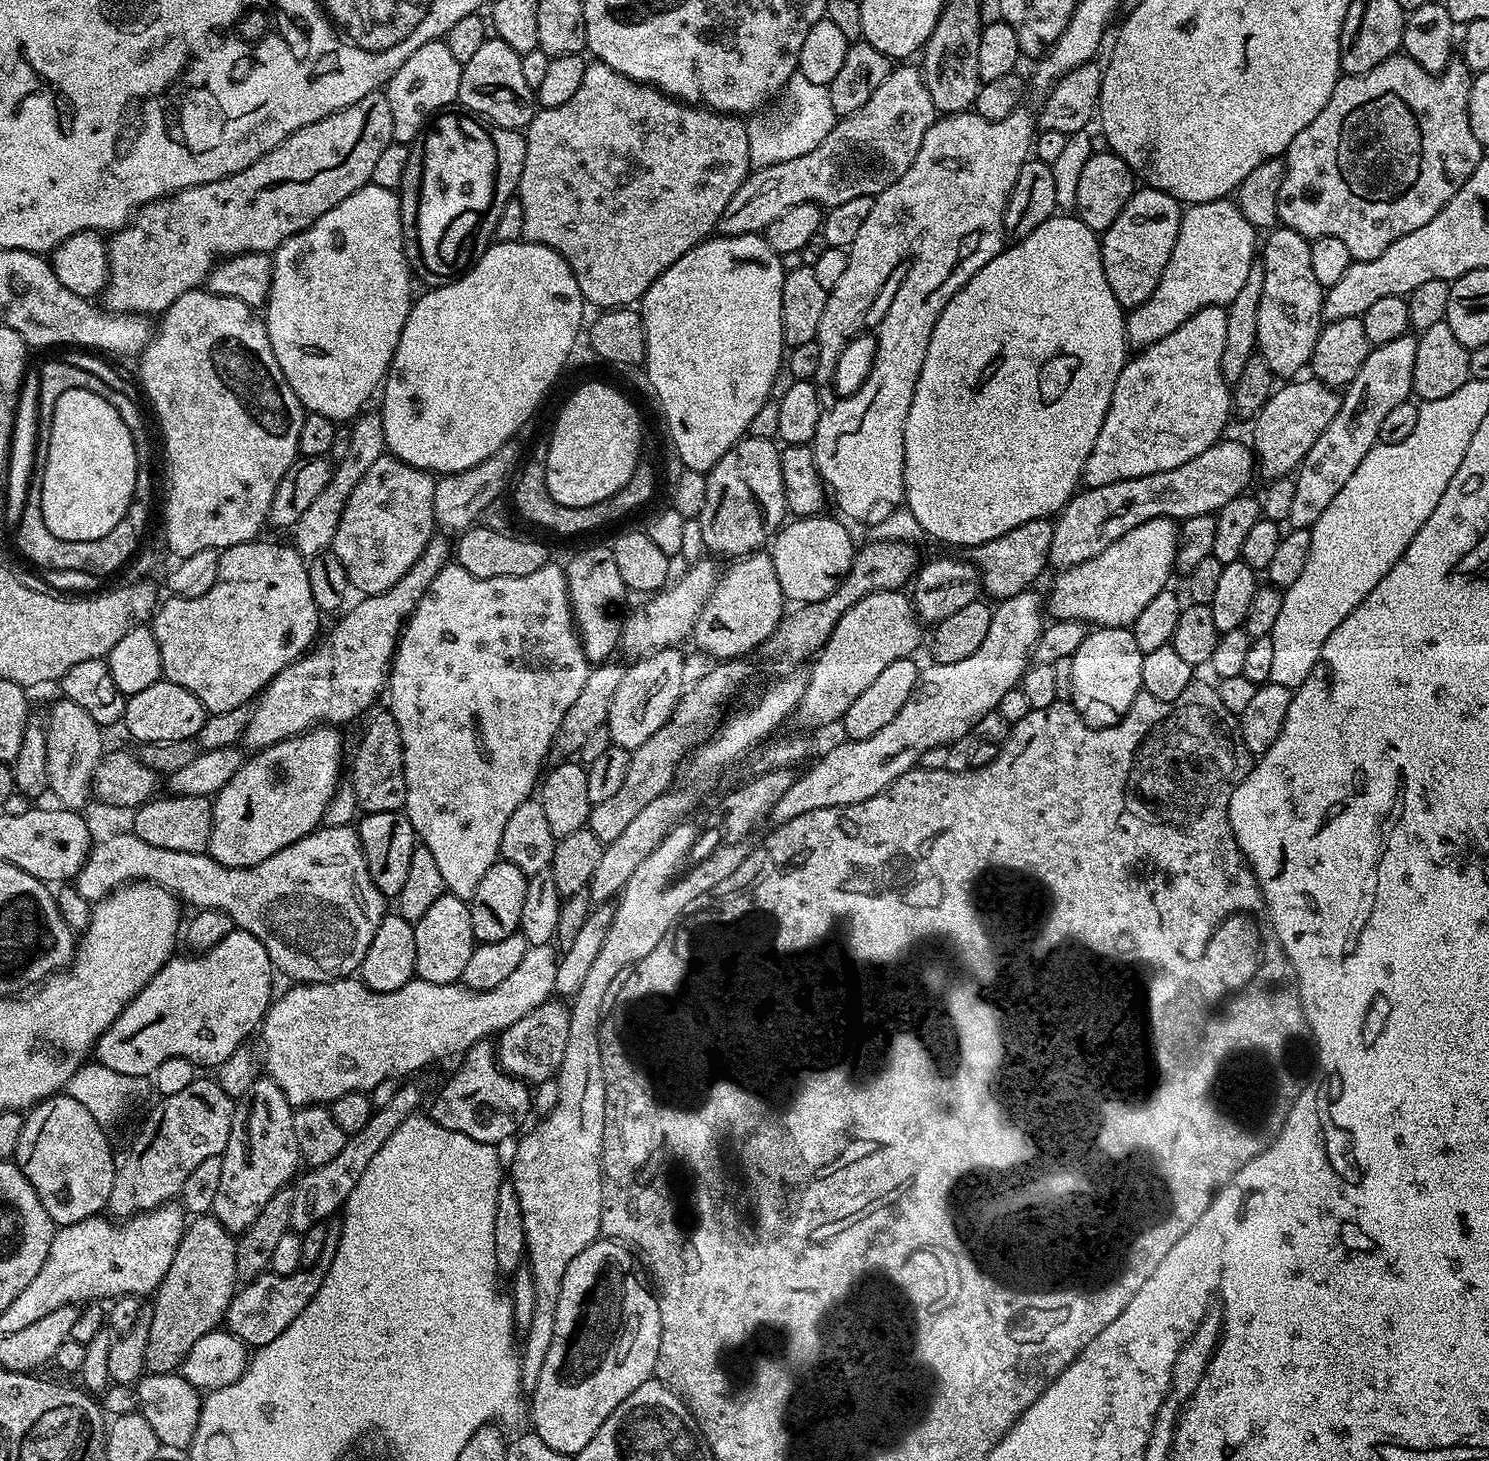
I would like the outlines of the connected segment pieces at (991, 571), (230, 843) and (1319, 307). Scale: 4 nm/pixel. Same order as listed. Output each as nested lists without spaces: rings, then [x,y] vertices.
[[[1048,518],[1022,522],[1022,526],[1014,526],[1014,530],[971,549],[970,560],[980,571],[981,589],[985,593],[989,592],[994,598],[993,601],[999,602],[1031,589],[1032,583],[1039,578],[1040,571],[1049,567],[1052,525],[1053,521]]]
[[[317,726],[269,748],[253,751],[252,757],[241,763],[234,778],[230,778],[230,782],[226,782],[212,800],[212,833],[208,843],[212,859],[227,868],[253,868],[258,862],[278,854],[278,850],[295,844],[309,832],[317,831],[324,811],[341,783],[340,755],[344,752],[344,744],[340,741],[340,732],[341,729],[336,726]]]
[[[1283,226],[1271,229],[1267,236],[1268,241],[1262,244],[1264,277],[1262,296],[1258,302],[1256,346],[1273,377],[1292,378],[1303,364],[1305,367],[1312,359],[1322,327],[1325,289],[1321,288],[1318,278],[1314,278],[1309,237]]]

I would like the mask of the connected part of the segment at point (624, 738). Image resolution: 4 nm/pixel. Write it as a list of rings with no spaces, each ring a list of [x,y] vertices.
[[[679,647],[663,648],[648,653],[624,668],[622,686],[618,686],[618,694],[614,694],[606,725],[615,747],[631,750],[642,746],[646,738],[658,734],[658,730],[662,730],[662,726],[668,723],[676,703],[686,691],[683,674],[684,655]]]

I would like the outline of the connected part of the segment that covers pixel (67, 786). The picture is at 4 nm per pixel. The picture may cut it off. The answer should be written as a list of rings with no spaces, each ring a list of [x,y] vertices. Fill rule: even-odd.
[[[63,698],[57,699],[58,702],[48,712],[48,720],[46,719],[46,762],[48,763],[48,787],[51,795],[56,795],[55,803],[65,810],[84,810],[90,801],[90,789],[92,786],[92,775],[96,772],[96,767],[105,755],[104,740],[100,737],[102,732],[101,725],[94,722],[94,718],[90,718],[90,714],[86,714],[86,710],[82,710],[82,706],[74,706],[74,702]]]

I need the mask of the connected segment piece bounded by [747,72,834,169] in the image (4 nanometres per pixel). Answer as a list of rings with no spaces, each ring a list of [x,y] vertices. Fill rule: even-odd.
[[[793,73],[790,81],[792,92],[792,114],[786,112],[772,126],[764,121],[751,121],[747,128],[748,160],[753,169],[765,168],[776,163],[777,159],[788,159],[794,154],[792,144],[802,143],[812,146],[820,142],[829,128],[833,125],[832,103],[830,102],[829,87],[822,84],[812,84],[805,75]],[[821,114],[824,115],[821,116]]]

